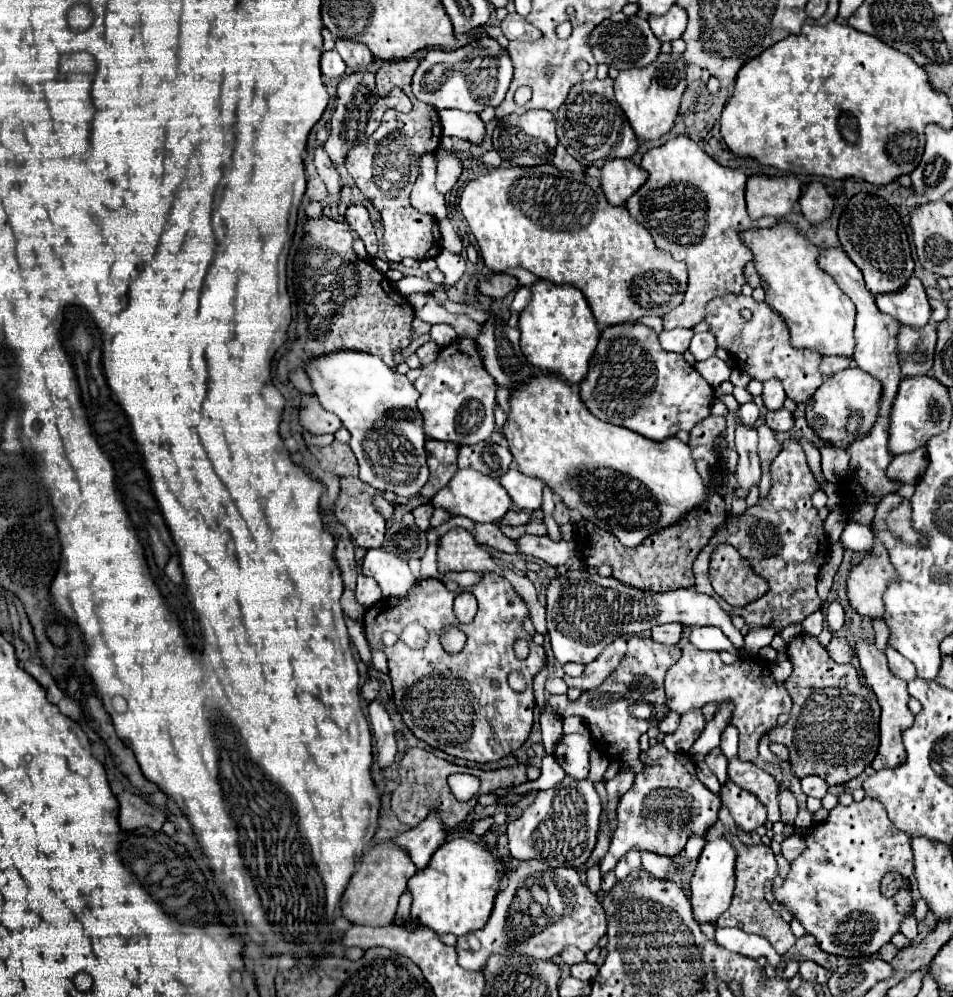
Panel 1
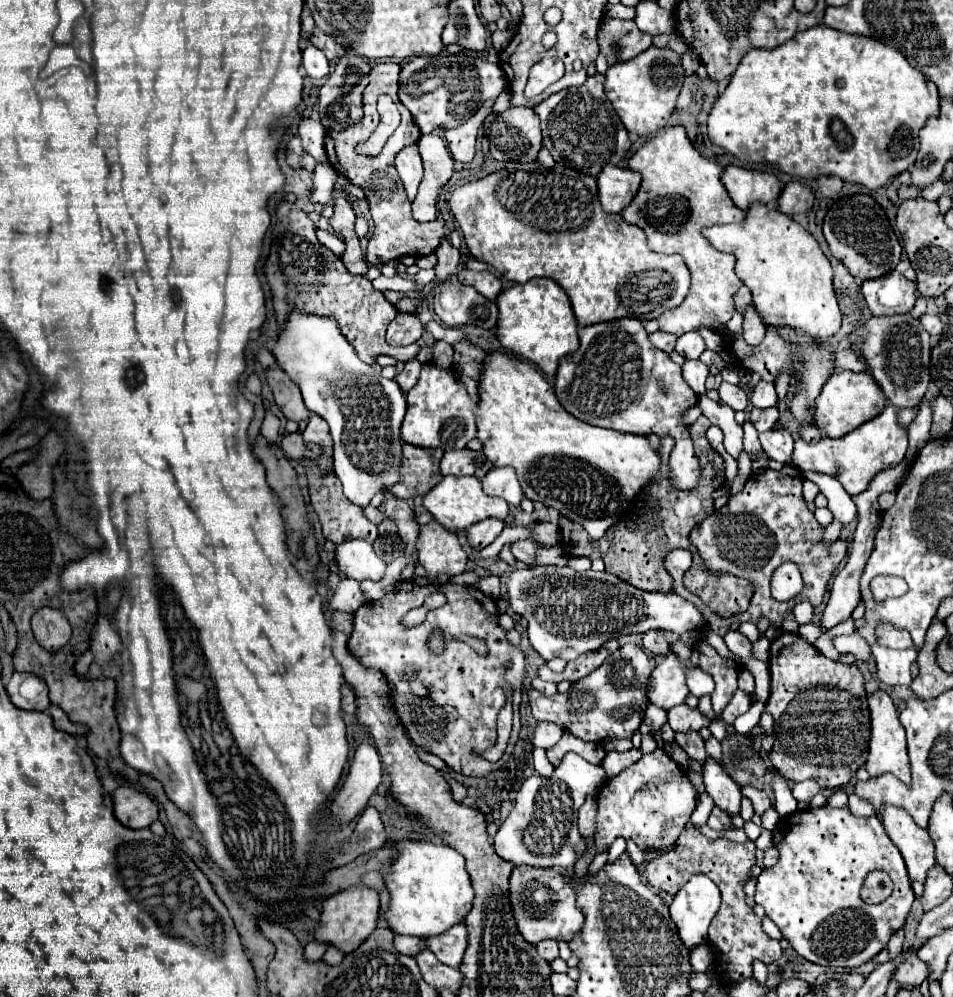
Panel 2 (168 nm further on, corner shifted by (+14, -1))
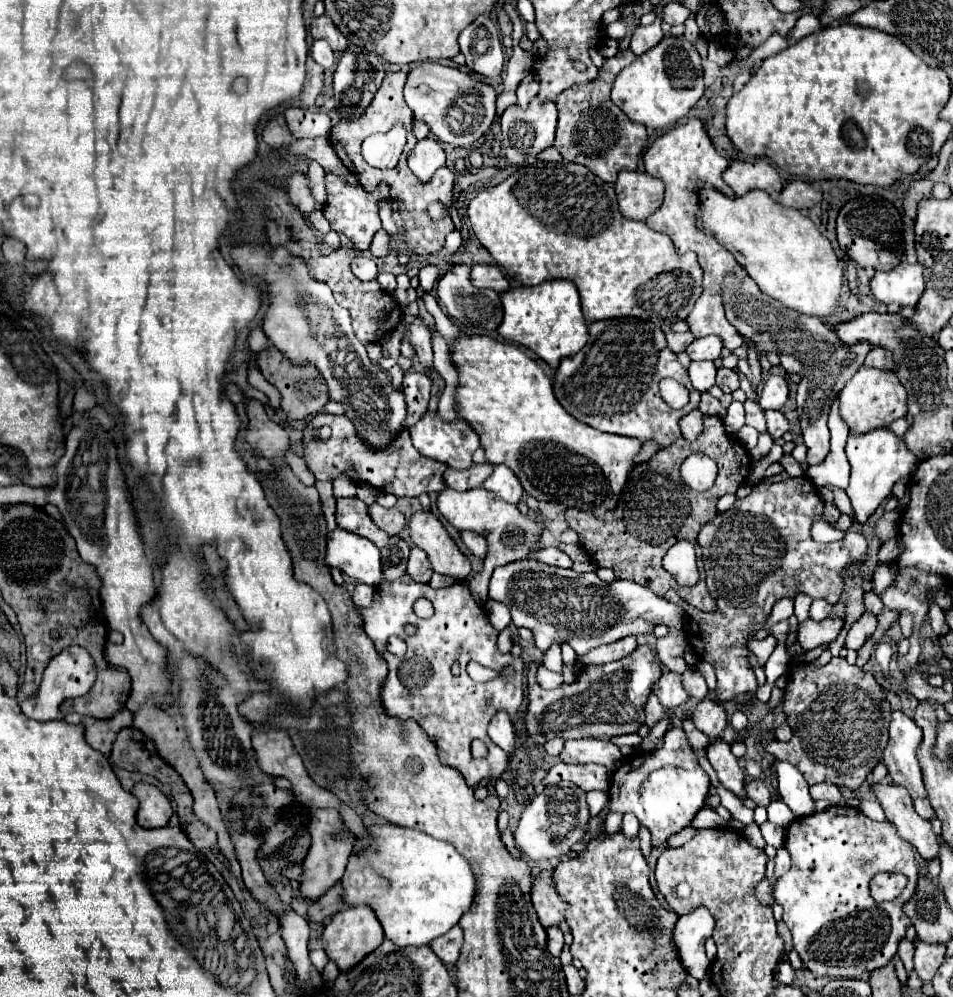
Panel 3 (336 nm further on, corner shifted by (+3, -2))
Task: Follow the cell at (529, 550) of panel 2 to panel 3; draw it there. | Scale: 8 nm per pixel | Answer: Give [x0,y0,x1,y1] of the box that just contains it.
[535,548,573,568]

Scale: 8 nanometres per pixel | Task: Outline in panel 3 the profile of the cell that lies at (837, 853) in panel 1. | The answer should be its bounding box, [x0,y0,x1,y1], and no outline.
[773,806,919,978]

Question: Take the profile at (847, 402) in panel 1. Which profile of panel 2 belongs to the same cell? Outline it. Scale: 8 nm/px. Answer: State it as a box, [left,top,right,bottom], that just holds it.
[814,371,886,439]

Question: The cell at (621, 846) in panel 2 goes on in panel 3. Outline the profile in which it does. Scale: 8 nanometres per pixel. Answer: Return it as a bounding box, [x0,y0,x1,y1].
[623,814,639,836]

